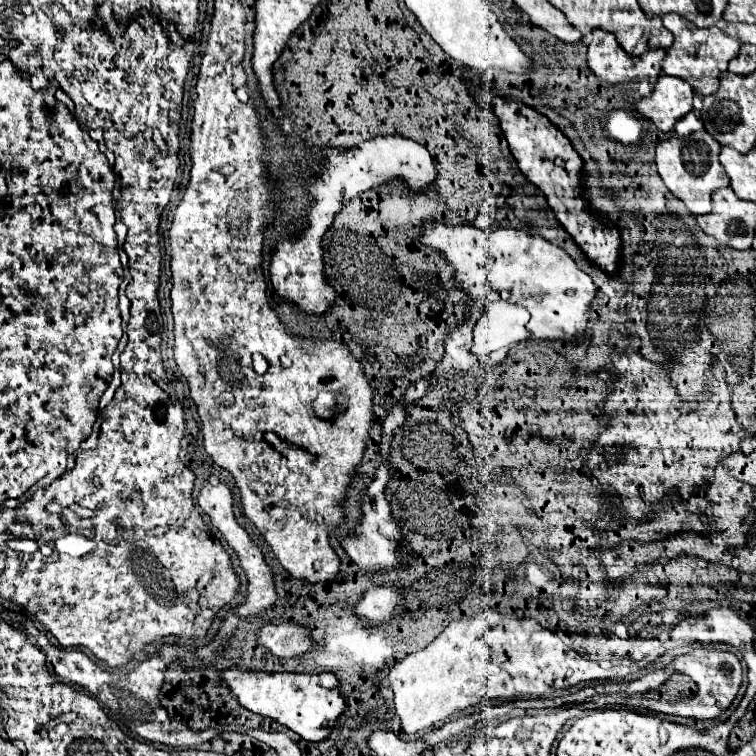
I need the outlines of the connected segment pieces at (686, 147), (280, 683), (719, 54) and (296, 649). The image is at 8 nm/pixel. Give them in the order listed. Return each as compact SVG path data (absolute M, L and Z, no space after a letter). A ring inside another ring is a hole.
M704 129L688 135L688 137L670 137L656 147L656 165L658 175L666 183L666 187L672 191L674 197L684 201L684 205L694 213L708 213L712 209L710 195L712 191L720 187L728 187L728 175L724 167L718 161L720 155L720 143L708 135Z
M232 667L222 673L230 691L238 697L240 705L256 715L278 721L280 725L298 733L304 741L324 741L330 737L334 723L346 711L346 699L340 683L332 673L298 675L298 673L254 673Z
M664 15L662 25L674 35L674 43L666 51L666 57L662 63L662 73L688 81L698 95L716 93L720 75L726 71L728 61L738 55L740 43L736 43L736 39L726 37L720 29L712 29L712 31L706 29L704 31L704 29L694 27L686 19L680 19L678 15Z
M294 623L264 625L258 631L258 641L276 657L296 657L314 647L308 631Z

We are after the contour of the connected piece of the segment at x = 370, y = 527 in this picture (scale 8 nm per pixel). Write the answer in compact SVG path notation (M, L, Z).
M388 459L384 463L380 463L380 467L376 469L376 477L374 481L364 489L364 497L362 497L362 519L360 523L344 537L340 537L340 545L344 547L344 551L350 555L350 559L366 571L374 571L374 569L390 569L390 567L398 567L396 561L396 549L400 543L400 529L398 523L394 521L394 517L390 515L390 505L384 497L384 487L388 485Z

